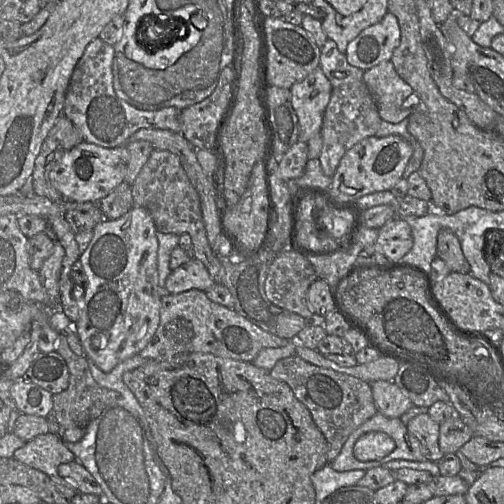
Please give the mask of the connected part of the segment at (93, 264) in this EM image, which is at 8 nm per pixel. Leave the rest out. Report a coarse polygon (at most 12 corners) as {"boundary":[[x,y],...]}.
{"boundary":[[102,219],[79,262],[74,326],[103,372],[160,322],[157,229]]}

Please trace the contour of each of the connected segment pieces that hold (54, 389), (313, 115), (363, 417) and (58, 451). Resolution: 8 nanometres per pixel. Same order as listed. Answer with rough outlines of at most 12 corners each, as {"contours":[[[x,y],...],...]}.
{"contours":[[[57,351],[39,352],[21,378],[52,395],[69,385]],[[320,66],[291,86],[298,141],[321,134],[332,90]],[[297,355],[268,373],[309,410],[328,464],[377,413],[371,384]],[[38,435],[13,458],[47,474],[68,500],[79,493],[58,474],[76,460],[59,435]]]}

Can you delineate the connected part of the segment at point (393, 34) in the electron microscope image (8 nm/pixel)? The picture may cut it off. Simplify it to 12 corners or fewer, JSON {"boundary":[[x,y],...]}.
{"boundary":[[387,12],[349,42],[350,65],[368,70],[389,61],[399,41]]}

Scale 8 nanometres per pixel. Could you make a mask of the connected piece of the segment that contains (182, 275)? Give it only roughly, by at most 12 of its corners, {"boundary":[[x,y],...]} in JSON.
{"boundary":[[195,258],[171,270],[170,294],[206,292],[215,284]]}

